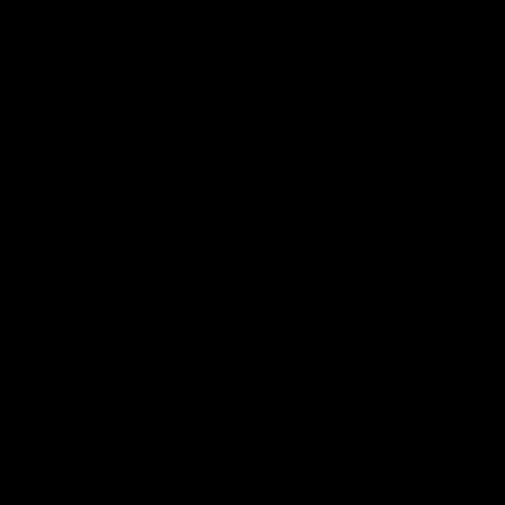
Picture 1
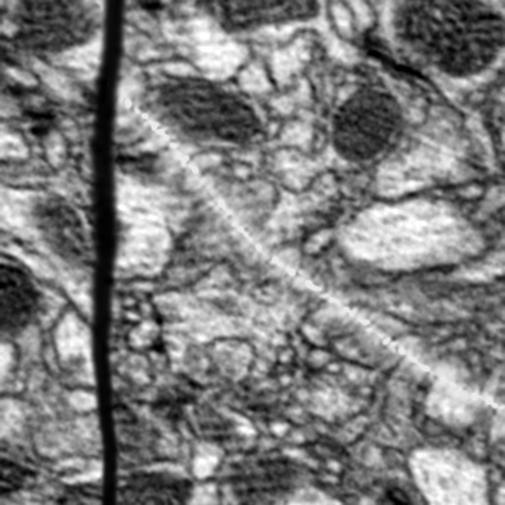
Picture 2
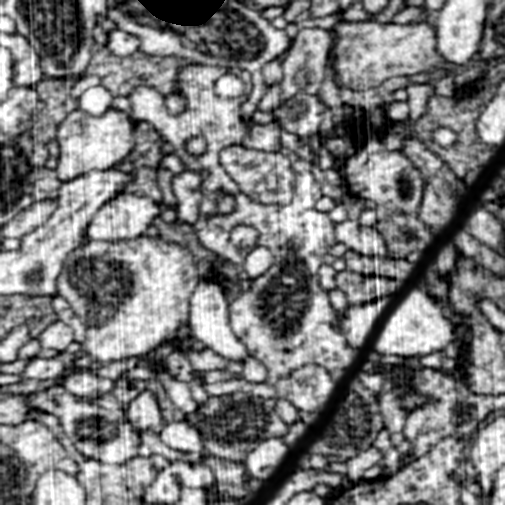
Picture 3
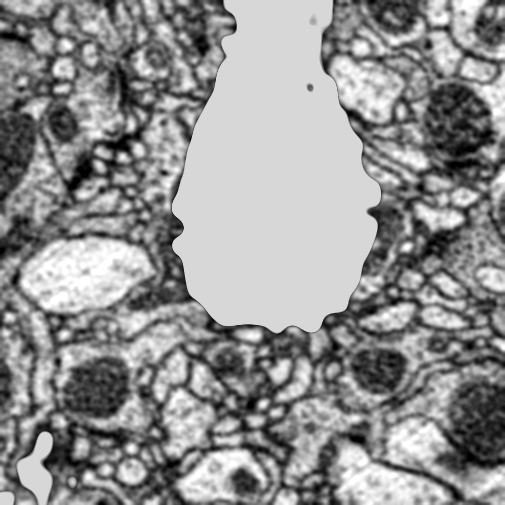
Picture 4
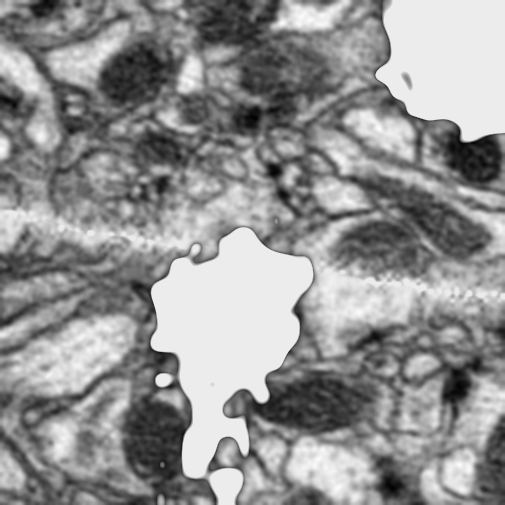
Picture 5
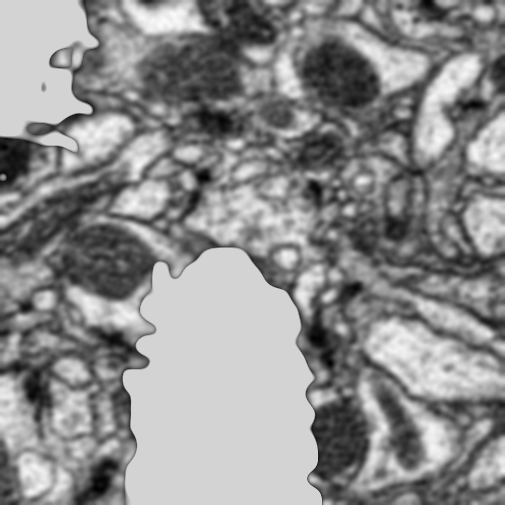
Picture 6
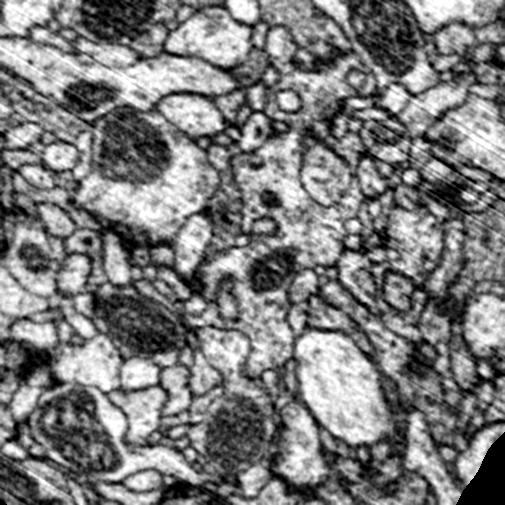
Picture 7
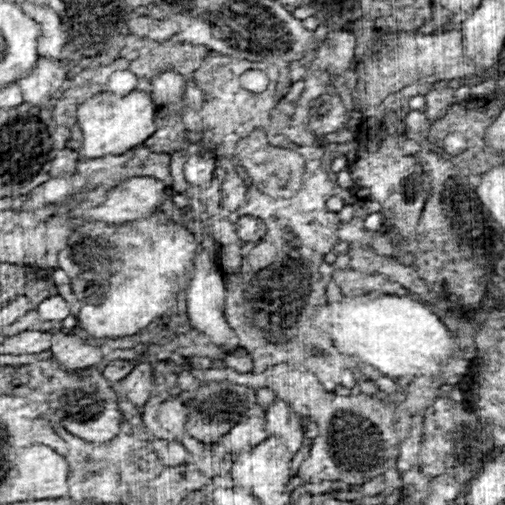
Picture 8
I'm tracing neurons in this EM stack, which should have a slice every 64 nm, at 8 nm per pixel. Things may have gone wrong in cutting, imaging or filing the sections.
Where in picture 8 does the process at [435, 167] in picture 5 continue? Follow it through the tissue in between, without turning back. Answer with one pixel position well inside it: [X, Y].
[65, 162]

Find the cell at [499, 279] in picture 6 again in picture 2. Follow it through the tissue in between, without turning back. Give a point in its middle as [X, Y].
[493, 304]

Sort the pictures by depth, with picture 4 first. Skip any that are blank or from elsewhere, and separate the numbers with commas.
4, 8, 3, 7, 2, 5, 6

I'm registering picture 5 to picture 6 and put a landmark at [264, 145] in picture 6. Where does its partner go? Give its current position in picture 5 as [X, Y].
[214, 141]

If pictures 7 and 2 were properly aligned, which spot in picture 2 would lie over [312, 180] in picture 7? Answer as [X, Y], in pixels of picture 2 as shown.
[222, 349]

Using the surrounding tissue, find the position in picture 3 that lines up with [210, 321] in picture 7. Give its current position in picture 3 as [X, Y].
[280, 372]

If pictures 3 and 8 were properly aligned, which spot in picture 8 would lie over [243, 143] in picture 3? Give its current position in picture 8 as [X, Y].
[260, 137]

